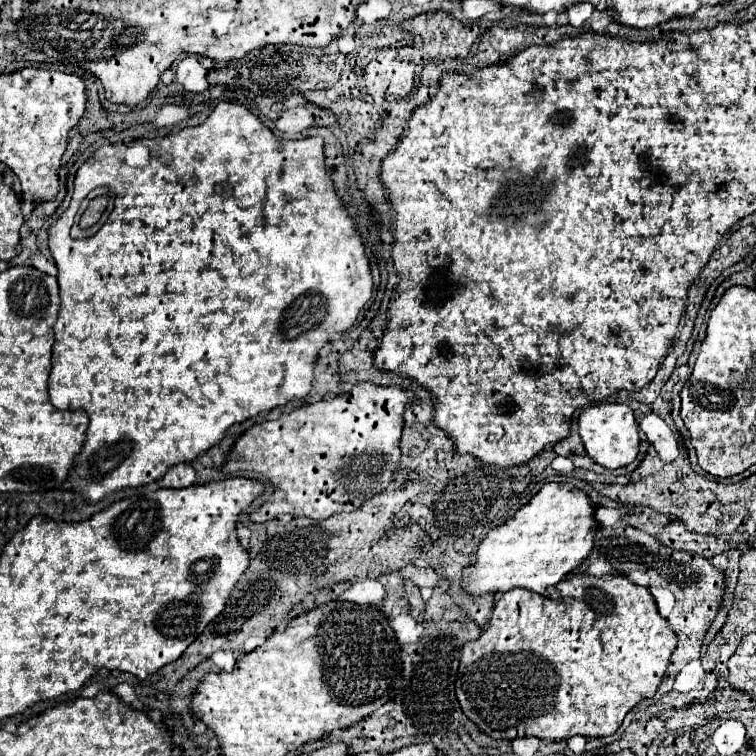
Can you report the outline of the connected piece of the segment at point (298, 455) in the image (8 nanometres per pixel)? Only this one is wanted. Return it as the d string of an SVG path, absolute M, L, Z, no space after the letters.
M356 383L348 393L336 395L330 401L302 405L296 411L280 415L274 421L256 423L244 435L240 435L236 445L230 449L222 471L256 471L272 485L272 495L268 497L268 501L250 513L250 521L254 523L276 519L282 513L290 513L292 517L312 517L320 521L340 511L354 511L372 497L372 477L374 495L384 491L392 481L392 471L400 461L398 441L404 423L402 413L412 399L414 395L398 385L380 387L374 383Z

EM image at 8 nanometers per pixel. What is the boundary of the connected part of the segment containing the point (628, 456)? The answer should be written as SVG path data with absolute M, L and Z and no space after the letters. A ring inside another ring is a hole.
M600 403L586 407L578 417L578 429L588 455L606 469L626 467L638 455L638 447L640 447L638 423L634 419L634 411L624 403Z

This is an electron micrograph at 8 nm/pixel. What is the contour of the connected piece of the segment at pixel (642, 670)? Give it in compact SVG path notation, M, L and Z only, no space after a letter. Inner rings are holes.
M574 575L574 577L568 577L568 579L564 579L564 581L560 583L560 593L564 593L564 595L562 595L562 599L558 599L558 601L554 601L554 599L544 599L542 595L536 595L536 593L532 593L532 591L524 591L524 589L512 589L512 591L504 593L504 595L494 603L492 617L490 617L486 629L482 631L482 635L478 637L478 641L470 641L470 643L464 645L462 651L460 651L460 663L462 663L462 667L458 667L458 677L456 677L456 697L458 697L458 701L460 701L460 707L462 707L464 715L466 715L470 721L474 721L474 723L478 725L478 729L484 731L486 735L490 735L492 739L516 739L516 737L530 737L530 735L532 735L532 737L548 739L548 741L562 741L562 739L570 739L570 737L574 737L574 735L582 735L582 737L608 737L608 735L614 735L616 729L620 727L620 723L624 721L624 715L626 715L634 705L638 705L642 699L652 697L652 695L656 693L656 689L658 689L658 685L660 685L660 681L662 681L662 677L664 677L664 673L666 673L666 669L668 669L668 663L670 663L670 657L672 657L672 653L674 653L674 649L676 649L676 641L678 641L678 639L676 639L676 633L670 629L668 621L660 617L660 613L658 613L658 609L656 609L656 603L654 603L654 597L650 595L650 591L648 591L646 587L640 587L640 585L630 583L624 575L614 575L614 577L588 577L588 575Z

